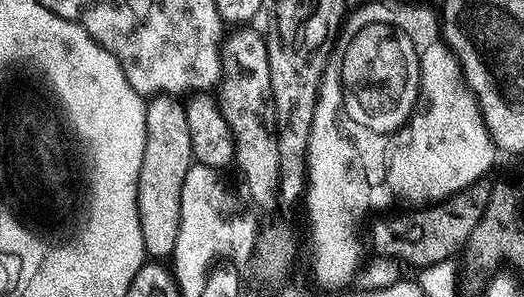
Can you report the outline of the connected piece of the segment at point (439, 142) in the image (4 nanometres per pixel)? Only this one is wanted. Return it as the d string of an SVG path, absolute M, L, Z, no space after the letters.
M448 45L427 49L427 89L415 89L415 103L401 127L393 129L391 141L397 147L393 153L401 153L393 155L395 163L389 171L393 194L425 193L424 200L429 203L477 184L499 157L481 108Z

